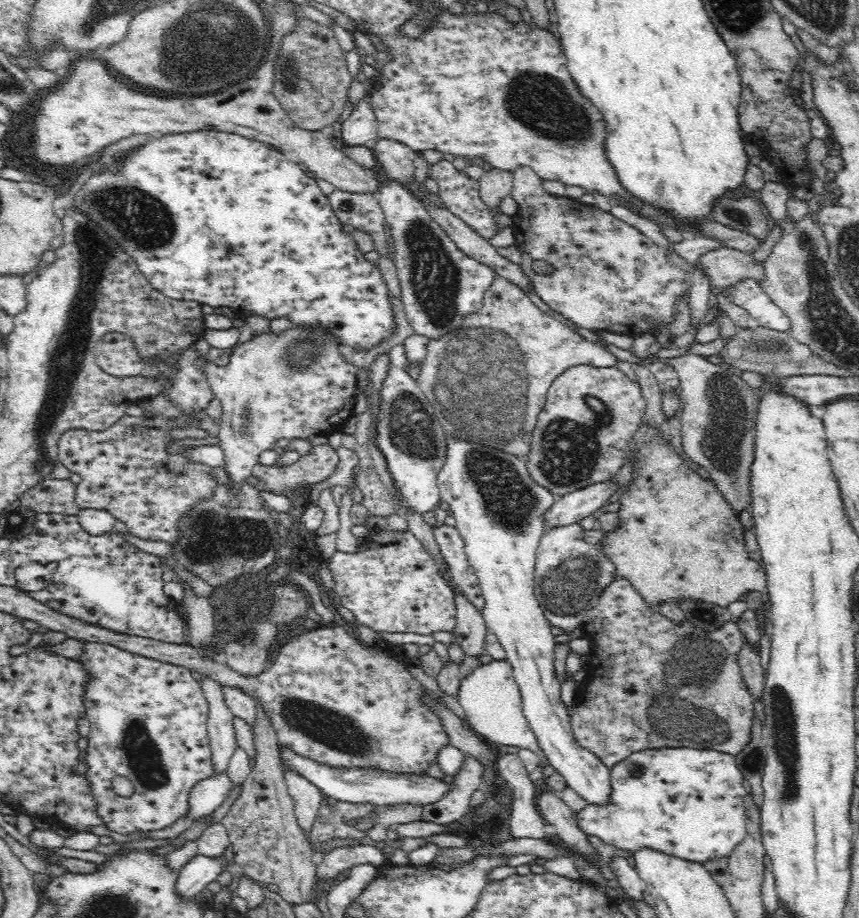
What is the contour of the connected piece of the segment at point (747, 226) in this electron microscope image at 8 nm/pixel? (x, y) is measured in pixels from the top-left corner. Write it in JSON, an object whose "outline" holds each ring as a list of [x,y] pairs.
{"outline":[[[720,197],[710,211],[710,220],[723,226],[745,231],[757,239],[764,239],[769,225],[760,204],[750,197],[730,199]]]}

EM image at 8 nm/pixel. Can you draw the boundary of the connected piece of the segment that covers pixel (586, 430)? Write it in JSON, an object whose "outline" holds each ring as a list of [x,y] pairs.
{"outline":[[[586,363],[572,365],[554,376],[544,397],[534,432],[530,434],[530,452],[524,457],[534,483],[559,497],[590,484],[612,482],[630,452],[629,443],[634,434],[644,425],[645,402],[636,380],[617,367],[596,367]]]}

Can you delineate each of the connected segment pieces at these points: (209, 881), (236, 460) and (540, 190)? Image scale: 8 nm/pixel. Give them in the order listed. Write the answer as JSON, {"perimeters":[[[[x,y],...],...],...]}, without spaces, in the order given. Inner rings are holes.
{"perimeters":[[[[196,855],[182,868],[177,869],[175,892],[184,899],[190,899],[204,888],[212,889],[220,870],[226,868],[224,860],[214,860],[208,856]]],[[[287,330],[279,334],[262,333],[249,341],[240,343],[228,352],[230,361],[226,366],[206,361],[205,375],[213,394],[222,406],[222,420],[218,426],[219,443],[225,456],[226,470],[222,472],[223,484],[230,493],[236,494],[237,488],[252,478],[252,470],[260,464],[259,455],[265,449],[276,448],[276,438],[306,438],[328,434],[332,428],[350,416],[352,398],[356,390],[356,370],[346,368],[346,355],[326,336],[315,334],[313,330]]],[[[526,166],[518,167],[512,172],[512,186],[511,194],[518,206],[515,235],[517,247],[522,255],[521,269],[530,279],[532,291],[553,311],[592,332],[614,331],[631,335],[654,330],[660,324],[671,323],[670,320],[675,315],[674,304],[679,300],[679,296],[689,293],[691,282],[687,272],[680,271],[676,262],[672,263],[674,257],[668,253],[669,250],[658,246],[635,227],[618,220],[608,211],[602,211],[589,200],[574,200],[551,195],[542,187],[541,178]],[[546,206],[558,208],[554,216],[556,220],[554,240],[550,240],[550,224],[540,226],[540,220],[544,222]],[[534,260],[546,260],[554,271],[547,275],[536,273],[532,269]]]]}

